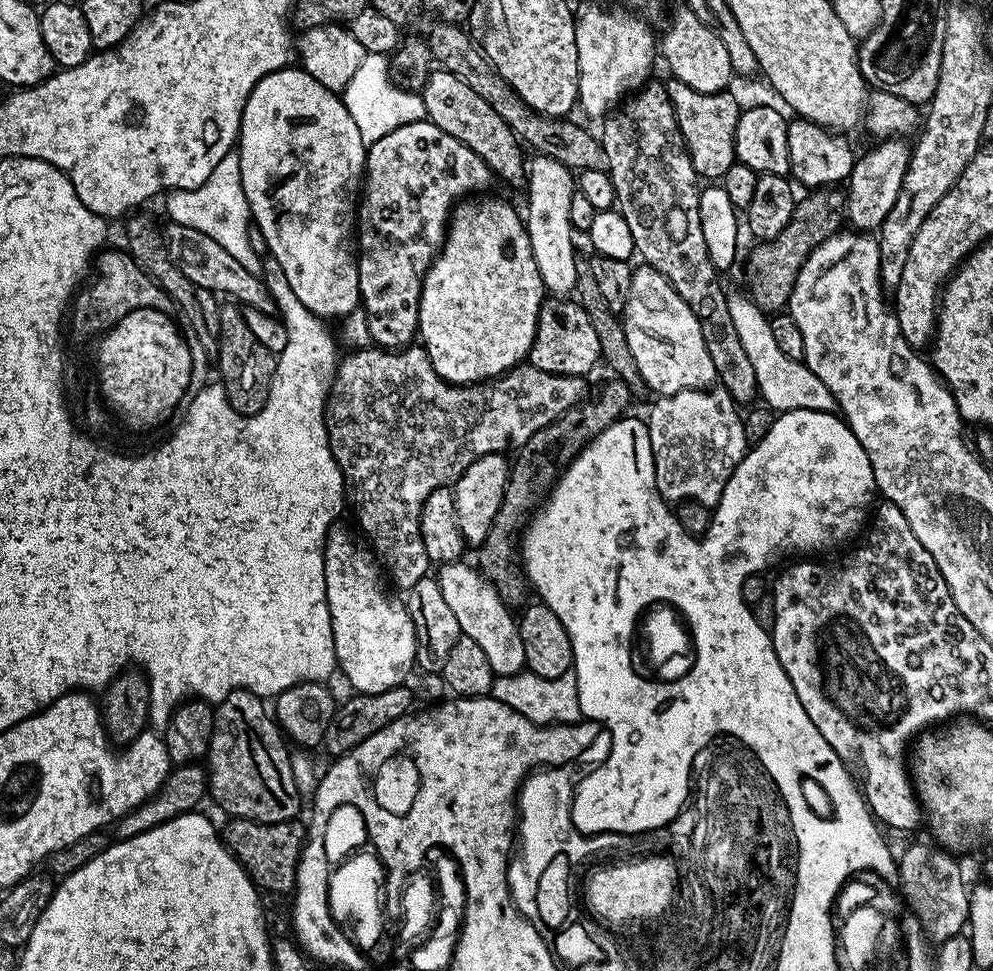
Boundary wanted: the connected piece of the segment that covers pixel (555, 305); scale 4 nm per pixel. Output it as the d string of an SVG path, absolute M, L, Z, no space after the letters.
M548 298L540 305L534 342L526 357L538 370L563 376L587 377L595 364L601 363L598 333L582 305L572 298Z

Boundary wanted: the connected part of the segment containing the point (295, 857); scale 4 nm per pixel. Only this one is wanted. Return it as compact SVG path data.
M297 818L286 822L263 824L257 820L227 821L229 824L222 828L222 839L232 857L244 868L244 873L252 880L261 893L285 892L291 893L296 887L296 871L304 845L306 824Z

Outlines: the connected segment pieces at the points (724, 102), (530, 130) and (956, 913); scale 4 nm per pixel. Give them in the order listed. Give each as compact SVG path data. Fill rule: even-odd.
M672 78L669 81L666 84L668 100L674 108L676 125L684 139L688 157L697 177L704 179L705 176L708 180L723 181L726 170L730 170L730 166L737 163L734 134L742 104L739 104L728 90L702 94L698 90L690 90L690 86L686 86L681 80Z
M436 22L436 25L426 33L426 39L433 61L443 71L462 78L462 82L466 82L466 86L470 86L470 90L474 90L481 98L486 98L486 102L494 106L494 111L500 115L502 122L506 122L506 126L510 126L512 133L519 136L529 149L532 147L533 153L554 158L569 170L599 168L605 163L604 149L601 148L599 139L595 135L591 136L582 125L575 124L572 118L553 119L550 116L543 116L540 112L533 112L530 106L526 106L520 95L497 74L492 63L480 51L479 44L463 27Z
M912 844L904 853L899 853L898 887L906 901L907 907L911 909L916 919L920 921L920 927L926 933L927 939L929 941L937 940L937 942L943 942L959 937L963 933L960 931L965 931L968 923L970 888L969 885L964 885L964 876L960 873L959 866L948 857L951 855L939 847L929 844Z

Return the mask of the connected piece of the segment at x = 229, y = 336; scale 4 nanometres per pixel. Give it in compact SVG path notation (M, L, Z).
M225 303L220 309L221 328L218 337L220 343L219 383L224 385L224 393L230 406L238 414L253 416L262 410L268 401L272 379L276 373L277 357L246 326L243 311L235 303Z

